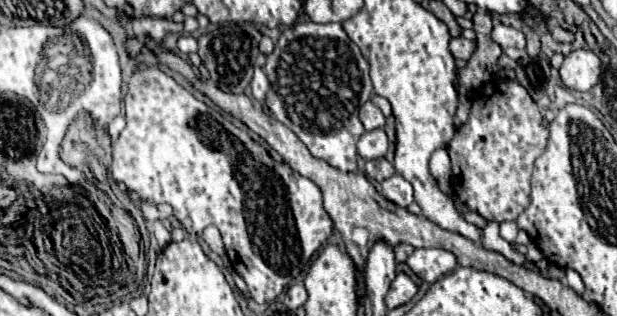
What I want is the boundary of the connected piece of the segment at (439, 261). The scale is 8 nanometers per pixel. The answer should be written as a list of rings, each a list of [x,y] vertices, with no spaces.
[[[416,248],[408,256],[406,264],[420,280],[424,280],[428,284],[436,282],[440,276],[444,276],[446,272],[450,272],[458,266],[454,254],[448,250],[442,250],[442,248]]]

